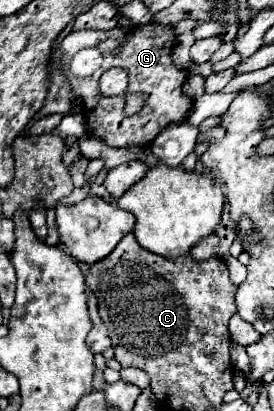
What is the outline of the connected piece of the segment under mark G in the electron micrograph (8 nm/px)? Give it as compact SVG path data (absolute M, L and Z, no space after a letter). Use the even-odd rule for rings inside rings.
M146 23L146 25L134 25L132 31L122 31L124 27L116 25L110 31L94 31L94 29L84 29L84 31L72 31L68 37L64 37L60 49L62 49L62 65L64 73L70 79L72 93L76 97L82 95L84 103L84 115L88 123L88 131L102 139L110 147L142 147L154 141L154 137L170 123L180 123L188 117L192 109L192 101L182 95L182 83L186 81L186 73L174 67L172 63L172 49L176 45L176 35L174 29L168 25L160 23ZM86 47L96 47L104 55L104 63L94 71L90 77L77 77L69 71L70 59L80 50ZM122 47L120 53L116 49ZM120 67L128 73L128 93L144 93L146 95L146 105L142 107L140 113L132 117L124 117L124 103L126 95L118 97L106 97L100 93L96 81L98 77L112 69Z

